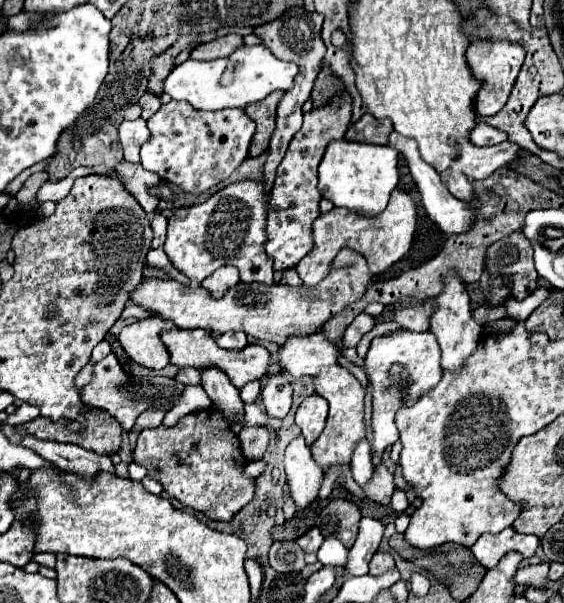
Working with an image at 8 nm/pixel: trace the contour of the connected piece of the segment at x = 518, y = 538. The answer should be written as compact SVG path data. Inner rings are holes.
M508 527L498 535L482 535L476 541L476 559L486 569L492 569L510 551L520 553L524 559L534 557L538 545L540 545L540 539L536 535L516 533L512 527Z

